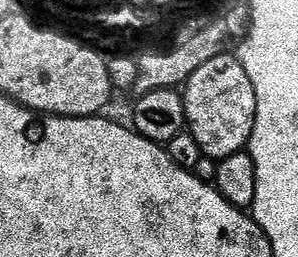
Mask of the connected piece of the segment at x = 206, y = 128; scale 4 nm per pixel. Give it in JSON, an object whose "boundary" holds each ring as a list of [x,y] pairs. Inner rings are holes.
{"boundary":[[[228,53],[207,60],[207,64],[203,64],[183,87],[187,133],[195,136],[202,155],[207,158],[220,160],[245,150],[255,128],[255,84],[251,84],[251,76],[247,76],[244,61],[233,57],[237,56]]]}

